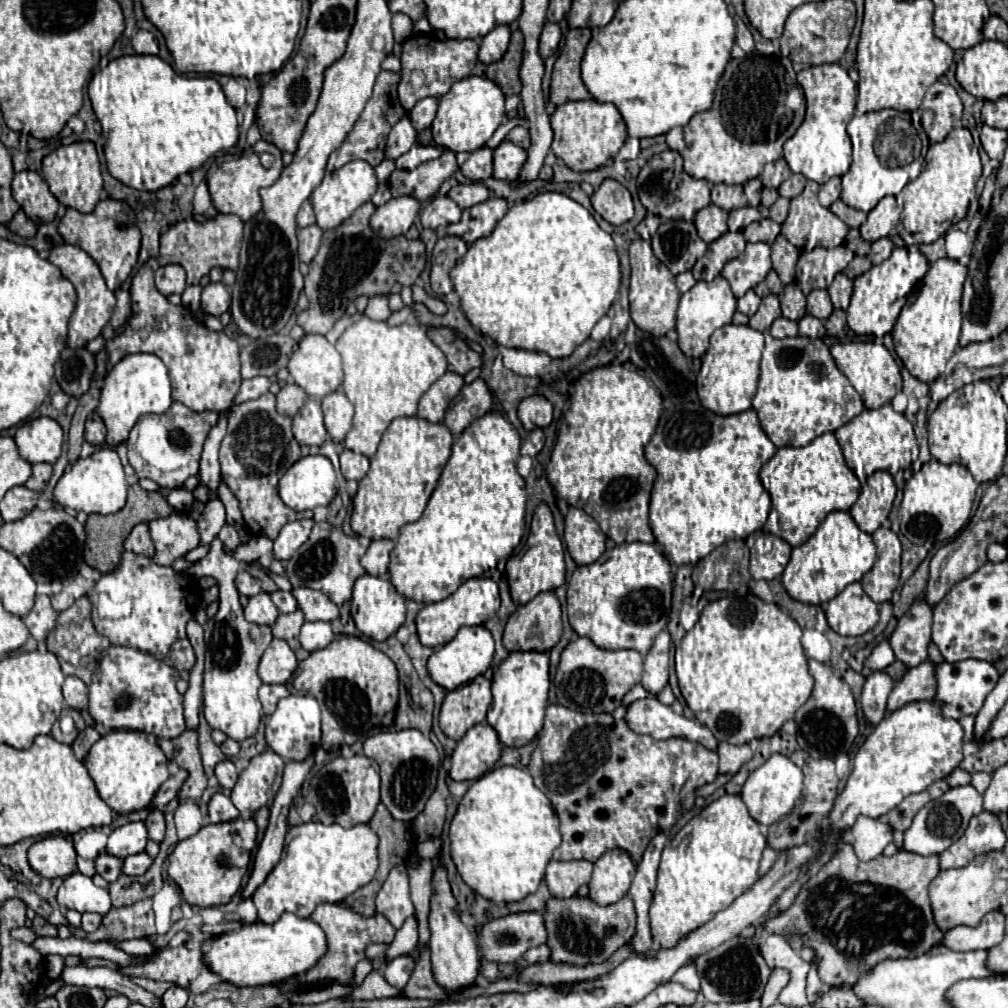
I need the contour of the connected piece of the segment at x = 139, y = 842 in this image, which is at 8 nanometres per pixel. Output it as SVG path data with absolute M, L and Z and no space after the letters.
M142 820L138 822L128 822L120 828L116 828L110 838L108 838L108 846L106 850L118 858L126 858L132 854L138 854L146 848L146 840L148 840L148 830L146 824Z

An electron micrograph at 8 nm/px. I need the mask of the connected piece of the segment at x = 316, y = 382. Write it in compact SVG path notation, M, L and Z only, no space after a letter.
M308 334L298 346L288 362L292 382L310 398L324 398L338 392L344 378L338 350L320 334Z

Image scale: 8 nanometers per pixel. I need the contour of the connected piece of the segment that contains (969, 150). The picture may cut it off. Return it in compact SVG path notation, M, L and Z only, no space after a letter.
M954 128L944 142L932 144L926 154L924 170L918 180L910 182L898 196L897 204L902 204L900 220L908 230L901 229L899 235L907 246L930 244L938 240L950 226L960 222L968 212L970 196L974 194L976 182L982 176L982 164L978 148L972 134L966 128Z

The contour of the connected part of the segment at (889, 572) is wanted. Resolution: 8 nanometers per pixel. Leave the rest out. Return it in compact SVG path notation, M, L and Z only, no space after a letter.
M878 528L872 538L878 550L878 558L872 570L860 580L860 584L876 604L882 604L892 598L892 592L898 586L902 548L898 536L888 528Z

